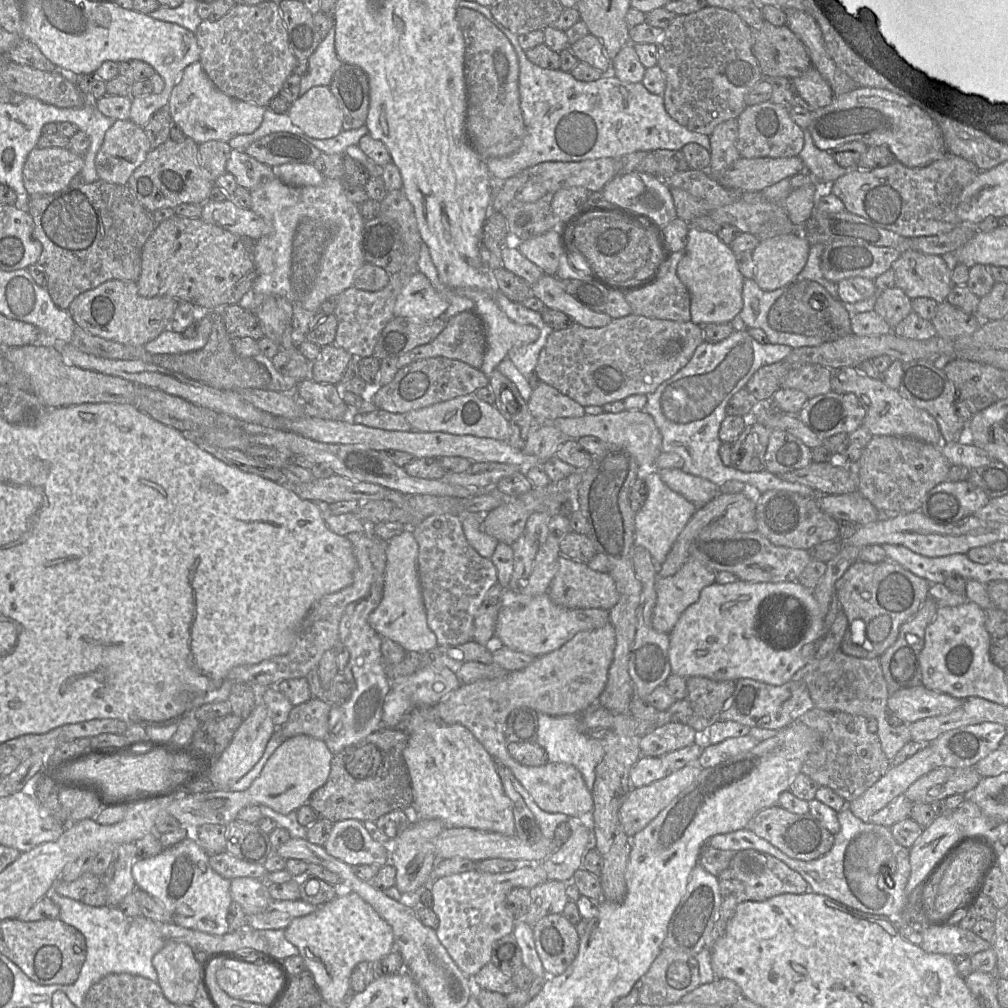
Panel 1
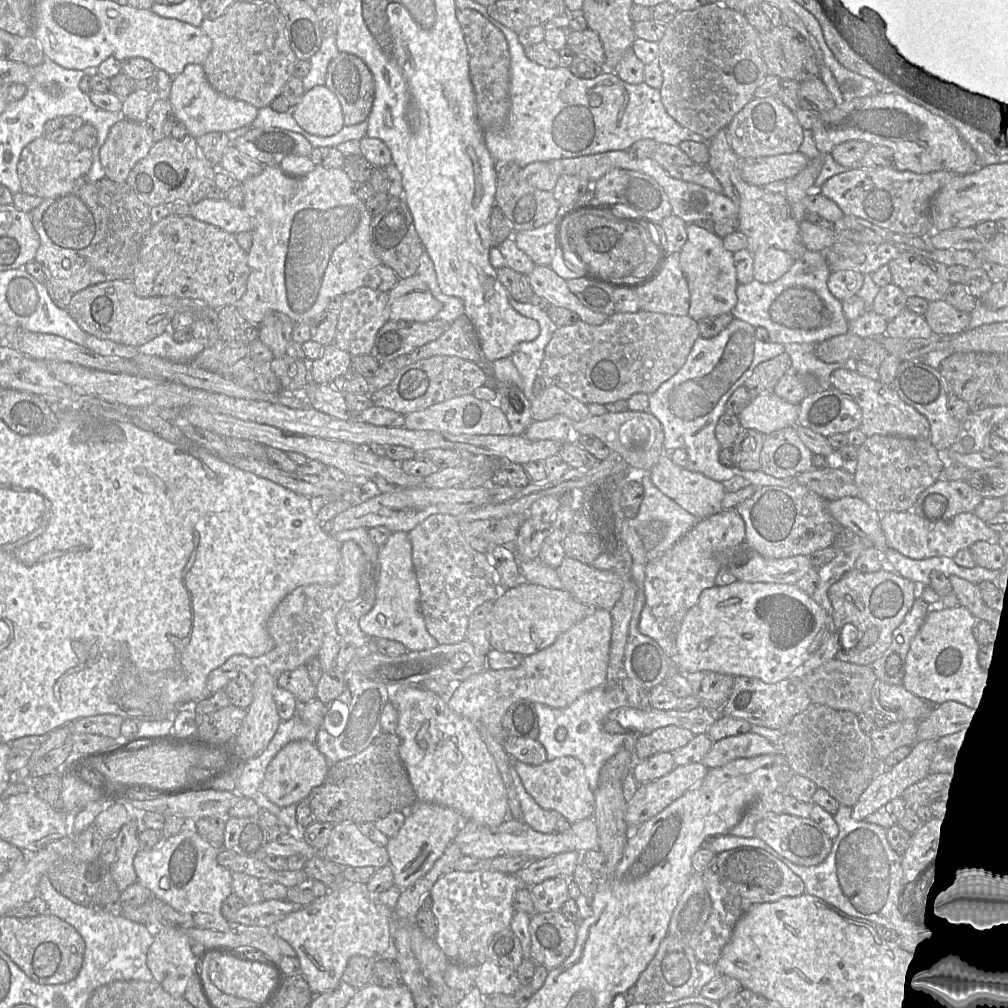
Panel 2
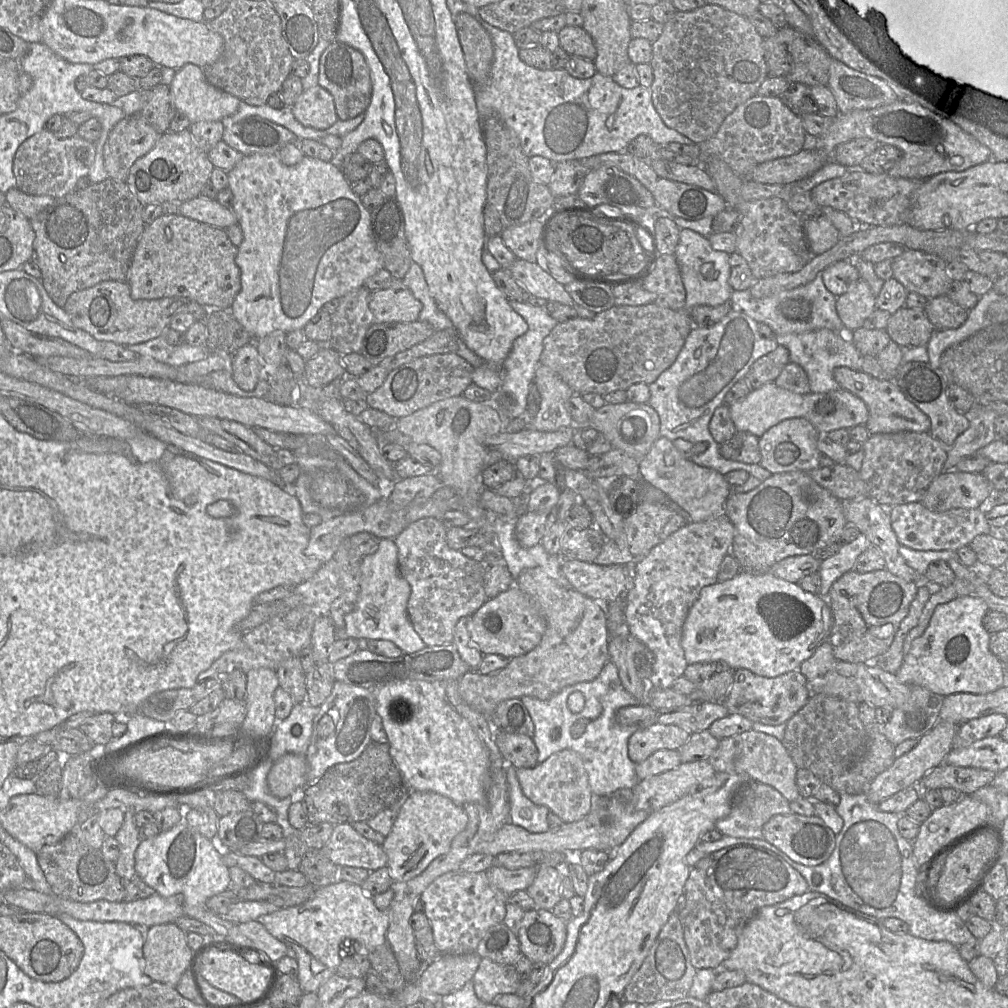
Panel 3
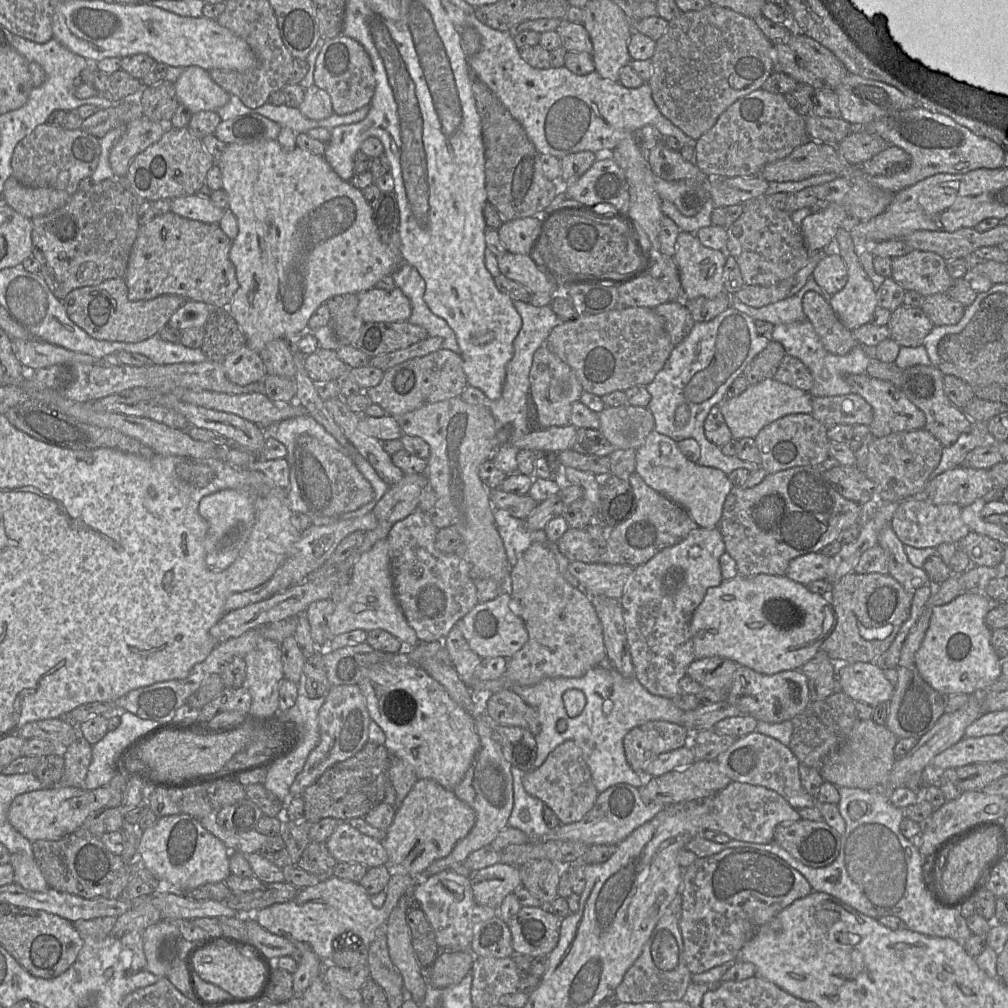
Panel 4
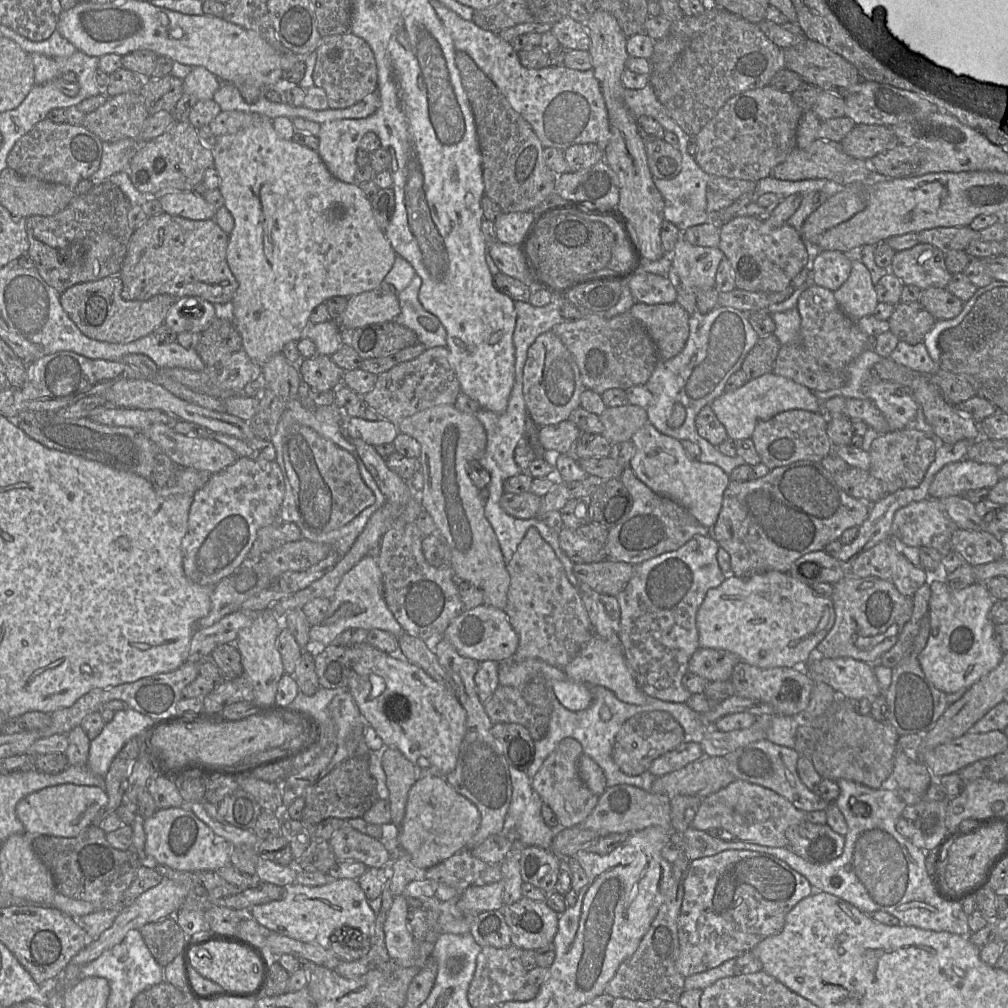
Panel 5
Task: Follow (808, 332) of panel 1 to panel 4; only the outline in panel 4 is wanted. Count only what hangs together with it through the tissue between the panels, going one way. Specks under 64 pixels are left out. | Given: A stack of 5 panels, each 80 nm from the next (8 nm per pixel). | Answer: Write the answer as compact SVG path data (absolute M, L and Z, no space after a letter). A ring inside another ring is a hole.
M811 277L796 294L766 306L760 308L747 306L739 302L735 296L731 296L731 305L749 315L755 321L765 320L771 322L774 326L778 324L801 322L807 319L803 312L802 299L809 291L821 294L830 302L832 295L822 289L814 278Z

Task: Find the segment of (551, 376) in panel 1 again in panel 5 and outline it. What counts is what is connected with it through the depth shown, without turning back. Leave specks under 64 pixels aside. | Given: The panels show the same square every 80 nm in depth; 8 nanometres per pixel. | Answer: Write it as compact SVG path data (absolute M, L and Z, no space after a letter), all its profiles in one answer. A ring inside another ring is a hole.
M624 312L612 318L591 314L575 321L563 321L551 330L570 351L586 389L598 394L619 388L645 385L660 361L655 343L645 327Z

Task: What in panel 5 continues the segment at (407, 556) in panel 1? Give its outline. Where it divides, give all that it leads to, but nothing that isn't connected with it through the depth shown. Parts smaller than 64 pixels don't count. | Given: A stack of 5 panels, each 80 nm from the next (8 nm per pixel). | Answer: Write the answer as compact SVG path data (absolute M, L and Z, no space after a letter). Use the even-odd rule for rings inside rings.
M367 554L343 576L331 598L325 618L320 624L310 628L310 643L314 646L327 646L332 644L339 634L352 628L364 628L367 631L379 628L397 637L405 632L385 601L382 573L378 566L377 554Z

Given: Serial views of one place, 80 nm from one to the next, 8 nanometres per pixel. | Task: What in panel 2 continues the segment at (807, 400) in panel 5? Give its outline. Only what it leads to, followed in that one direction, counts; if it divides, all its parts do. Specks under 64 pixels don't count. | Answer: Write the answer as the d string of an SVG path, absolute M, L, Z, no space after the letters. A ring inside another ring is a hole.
M773 391L754 396L739 414L742 428L754 429L764 435L793 426L798 419L798 406L778 397Z

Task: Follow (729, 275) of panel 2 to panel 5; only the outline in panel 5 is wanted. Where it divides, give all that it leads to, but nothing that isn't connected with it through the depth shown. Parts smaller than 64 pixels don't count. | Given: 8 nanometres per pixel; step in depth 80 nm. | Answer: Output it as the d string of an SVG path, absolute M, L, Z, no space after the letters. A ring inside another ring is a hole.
M679 238L670 255L676 283L701 289L715 287L715 275L725 257L719 247L695 246Z

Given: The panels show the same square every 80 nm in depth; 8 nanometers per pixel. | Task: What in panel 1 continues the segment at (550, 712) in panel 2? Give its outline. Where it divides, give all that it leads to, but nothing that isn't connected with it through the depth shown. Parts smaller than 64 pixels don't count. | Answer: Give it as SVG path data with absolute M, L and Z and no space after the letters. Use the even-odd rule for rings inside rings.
M538 713L537 744L547 752L548 762L567 763L575 766L581 772L588 790L592 792L596 779L596 767L603 760L605 749L602 740L591 738L579 732L580 715L582 714L551 716Z

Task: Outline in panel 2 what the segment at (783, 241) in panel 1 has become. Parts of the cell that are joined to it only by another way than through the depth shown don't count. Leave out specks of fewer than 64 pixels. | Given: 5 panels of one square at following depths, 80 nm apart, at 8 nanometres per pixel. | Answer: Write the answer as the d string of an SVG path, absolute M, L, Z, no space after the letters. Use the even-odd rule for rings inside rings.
M776 248L759 250L753 254L753 276L762 283L771 283L781 278L795 263L795 258Z

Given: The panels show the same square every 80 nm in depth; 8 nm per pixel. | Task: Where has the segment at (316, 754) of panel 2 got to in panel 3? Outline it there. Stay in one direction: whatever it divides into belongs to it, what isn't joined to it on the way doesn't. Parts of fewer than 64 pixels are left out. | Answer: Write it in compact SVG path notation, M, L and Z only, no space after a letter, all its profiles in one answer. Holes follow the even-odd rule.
M287 753L278 758L268 772L267 784L271 794L279 799L299 795L307 786L306 757Z

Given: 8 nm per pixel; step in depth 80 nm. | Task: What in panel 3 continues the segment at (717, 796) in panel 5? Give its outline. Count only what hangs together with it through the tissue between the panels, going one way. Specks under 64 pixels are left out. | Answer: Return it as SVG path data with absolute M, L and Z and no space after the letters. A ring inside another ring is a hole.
M748 782L736 793L729 815L716 822L715 830L730 837L762 839L762 828L771 817L789 814L790 802L779 791L770 785Z

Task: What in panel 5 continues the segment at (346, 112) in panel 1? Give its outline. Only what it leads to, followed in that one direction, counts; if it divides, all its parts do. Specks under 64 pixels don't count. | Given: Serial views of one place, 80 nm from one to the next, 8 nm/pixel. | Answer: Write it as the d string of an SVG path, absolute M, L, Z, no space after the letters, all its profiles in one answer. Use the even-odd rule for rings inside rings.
M351 32L321 37L316 48L313 82L327 95L331 109L348 108L377 89L377 65L369 44Z

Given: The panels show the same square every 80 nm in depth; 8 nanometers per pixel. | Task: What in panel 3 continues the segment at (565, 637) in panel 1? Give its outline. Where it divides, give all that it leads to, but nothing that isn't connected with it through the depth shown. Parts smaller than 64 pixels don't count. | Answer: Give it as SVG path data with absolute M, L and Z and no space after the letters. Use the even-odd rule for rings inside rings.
M515 585L487 601L471 616L469 632L483 655L496 654L507 659L524 655L541 642L546 620L533 599Z

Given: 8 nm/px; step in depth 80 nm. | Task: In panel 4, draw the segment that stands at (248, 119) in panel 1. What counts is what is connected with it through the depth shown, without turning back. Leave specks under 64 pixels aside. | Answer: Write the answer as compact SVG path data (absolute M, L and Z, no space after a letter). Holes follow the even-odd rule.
M199 66L185 68L174 86L179 104L187 107L192 114L217 112L230 98L230 94L212 80L209 72Z

